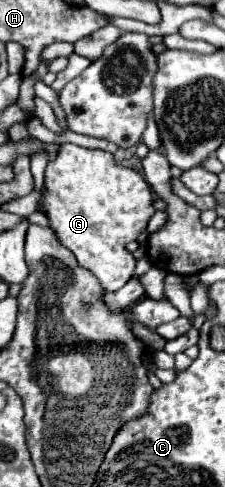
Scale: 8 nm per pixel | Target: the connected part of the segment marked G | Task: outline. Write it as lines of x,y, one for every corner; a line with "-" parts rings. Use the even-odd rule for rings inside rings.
63,144
57,154
57,160
51,160
47,164
43,210
51,222
51,228
57,232
61,244
75,254
79,264
99,278
101,286
107,292
117,292
133,276
135,258
131,252
125,250
125,244
135,240
139,232
147,228
151,216
155,214
151,202
153,194
143,176
133,168
119,166
113,160
113,154
109,152
89,150
75,144

